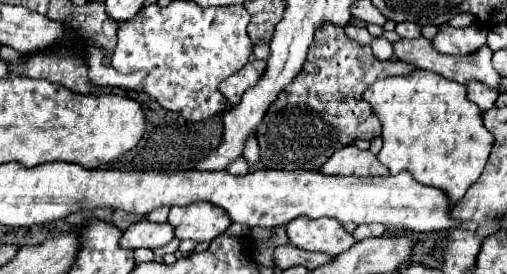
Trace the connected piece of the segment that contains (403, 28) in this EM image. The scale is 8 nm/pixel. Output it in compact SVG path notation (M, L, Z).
M404 21L404 23L398 23L396 29L394 29L400 37L406 37L406 39L416 39L422 35L422 29L418 23L410 23L410 21Z

